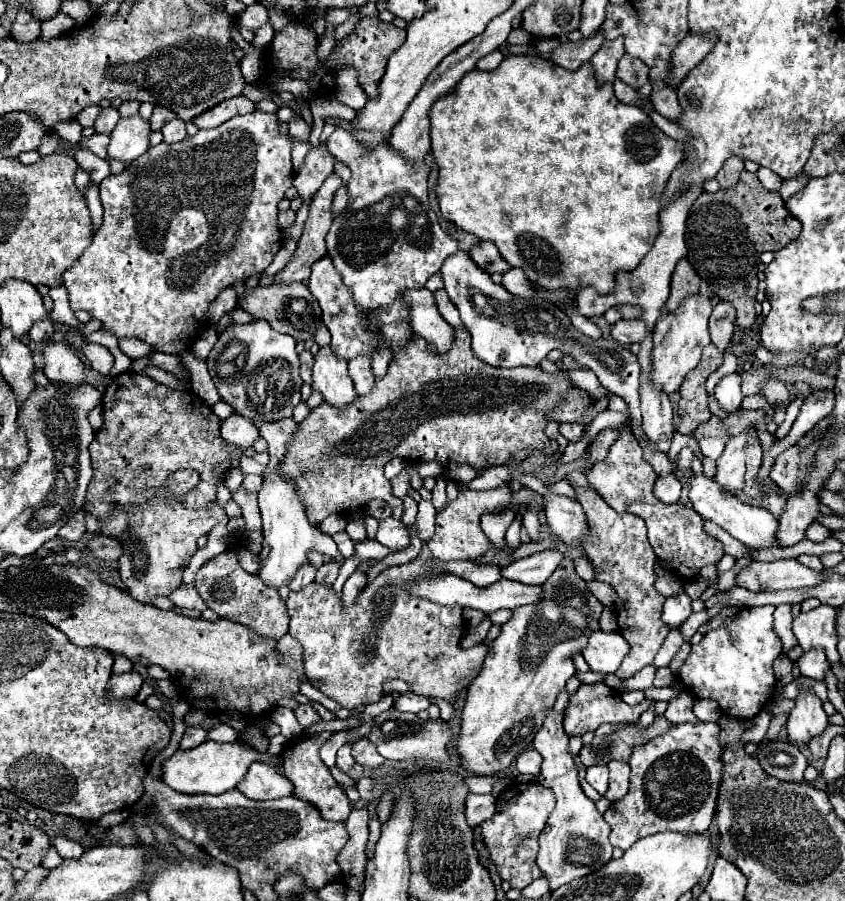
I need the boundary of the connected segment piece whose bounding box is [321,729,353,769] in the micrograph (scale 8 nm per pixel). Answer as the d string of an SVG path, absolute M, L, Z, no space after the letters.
M351 729L349 731L339 731L339 733L333 733L327 741L325 741L325 745L321 747L321 759L323 759L323 763L331 769L331 767L335 767L335 753L337 753L337 749L341 747L341 745L345 745L349 739L351 739Z

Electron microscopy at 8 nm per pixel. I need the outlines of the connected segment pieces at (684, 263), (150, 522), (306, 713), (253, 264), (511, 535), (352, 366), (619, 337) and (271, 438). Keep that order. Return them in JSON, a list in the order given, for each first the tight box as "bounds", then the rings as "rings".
[{"bounds":[665,259,701,311],"rings":[[[681,259],[677,263],[675,271],[673,271],[673,277],[671,277],[671,295],[665,303],[665,309],[675,311],[687,295],[697,295],[699,293],[699,283],[701,283],[701,279],[693,271],[689,261]]]},{"bounds":[101,495,227,603],"rings":[[[159,495],[153,501],[147,501],[139,511],[113,511],[109,519],[101,519],[101,533],[119,537],[123,543],[125,553],[119,559],[119,573],[129,595],[141,603],[151,603],[155,597],[169,597],[171,591],[181,585],[181,575],[197,551],[197,539],[223,521],[227,521],[227,515],[221,507],[189,511]]]},{"bounds":[293,703,321,727],"rings":[[[305,703],[305,705],[297,705],[297,707],[293,709],[293,713],[295,713],[297,721],[301,723],[301,727],[309,727],[309,725],[321,721],[321,717],[317,715],[317,711],[315,711],[309,703]]]},{"bounds":[63,111,293,355],"rings":[[[253,111],[247,115],[233,117],[225,121],[221,127],[215,129],[201,129],[197,135],[187,137],[181,143],[167,145],[159,143],[157,147],[149,147],[145,155],[141,155],[135,163],[127,165],[121,175],[109,175],[101,181],[101,203],[103,203],[103,225],[95,231],[91,245],[83,251],[81,259],[75,267],[69,267],[63,273],[63,285],[69,291],[71,309],[89,311],[93,319],[101,321],[101,329],[111,331],[117,339],[135,337],[151,345],[155,351],[179,355],[183,349],[189,349],[191,341],[197,339],[207,329],[207,311],[215,297],[225,289],[231,287],[235,281],[247,279],[255,273],[261,273],[265,267],[271,265],[275,253],[281,247],[281,229],[277,225],[277,203],[285,197],[285,191],[293,185],[293,165],[291,165],[291,137],[279,133],[279,123],[273,113]]]},{"bounds":[505,518,522,548],"rings":[[[515,518],[511,523],[510,527],[507,529],[505,534],[506,543],[512,547],[517,548],[520,546],[520,530],[522,527],[522,518]]]},{"bounds":[349,357,375,395],"rings":[[[357,357],[349,361],[349,375],[355,383],[355,389],[359,395],[367,395],[371,393],[373,385],[375,385],[375,377],[371,373],[371,361],[367,357]]]},{"bounds":[611,319,649,345],"rings":[[[621,319],[611,329],[611,337],[615,341],[629,343],[629,345],[631,343],[641,343],[647,337],[647,333],[649,333],[649,329],[647,329],[647,325],[641,319],[631,319],[631,321]]]},{"bounds":[255,417,297,477],"rings":[[[289,417],[289,419],[283,419],[279,423],[261,423],[261,421],[255,421],[255,425],[257,425],[261,437],[269,445],[269,457],[271,457],[271,461],[265,467],[265,471],[261,473],[265,477],[279,463],[279,459],[283,459],[287,443],[293,437],[293,433],[297,431],[297,423]]]}]

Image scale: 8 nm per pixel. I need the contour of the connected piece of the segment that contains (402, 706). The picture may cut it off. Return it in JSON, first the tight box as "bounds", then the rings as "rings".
{"bounds":[395,691,431,713],"rings":[[[411,691],[407,693],[401,693],[399,699],[395,701],[395,709],[397,711],[411,711],[411,713],[419,713],[423,709],[427,709],[431,703],[427,697],[421,697],[421,695],[415,695]]]}

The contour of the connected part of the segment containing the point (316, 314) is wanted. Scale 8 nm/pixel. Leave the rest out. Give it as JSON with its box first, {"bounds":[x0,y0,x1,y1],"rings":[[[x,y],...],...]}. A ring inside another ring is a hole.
{"bounds":[239,283,321,341],"rings":[[[293,283],[293,285],[269,285],[269,287],[255,287],[253,291],[245,291],[243,299],[239,301],[239,307],[243,307],[245,311],[249,311],[255,319],[265,319],[275,331],[279,333],[287,333],[291,335],[293,339],[297,341],[307,341],[307,339],[313,339],[319,323],[321,323],[321,311],[319,311],[319,303],[315,303],[315,297],[311,295],[311,291],[307,289],[305,283]],[[295,299],[301,299],[305,301],[305,309],[301,313],[295,313],[291,303]],[[311,313],[313,317],[313,323],[305,323],[303,321],[303,315]]]}

